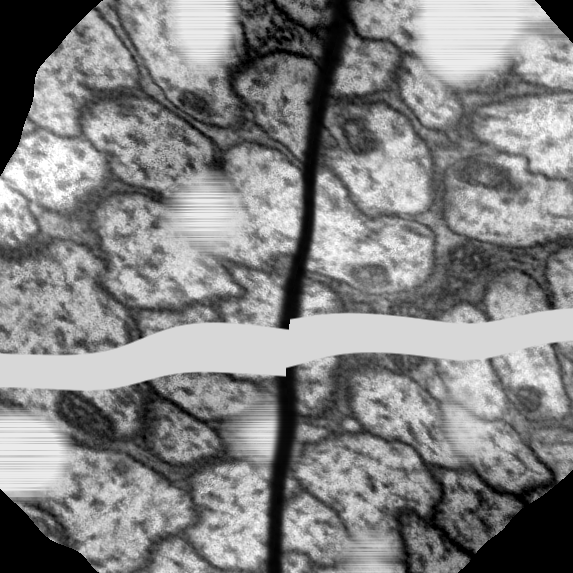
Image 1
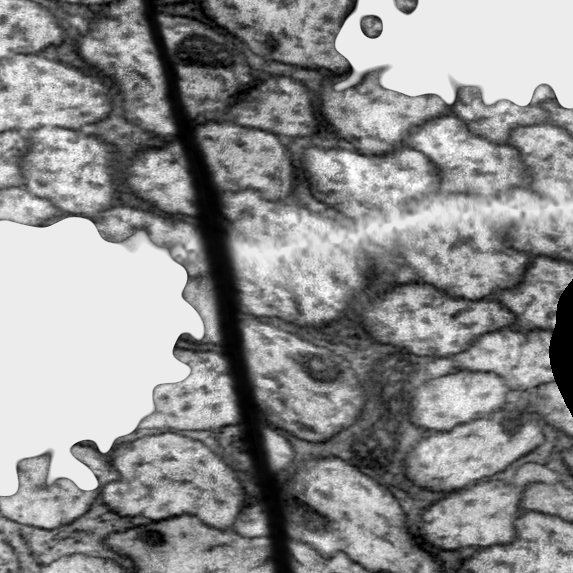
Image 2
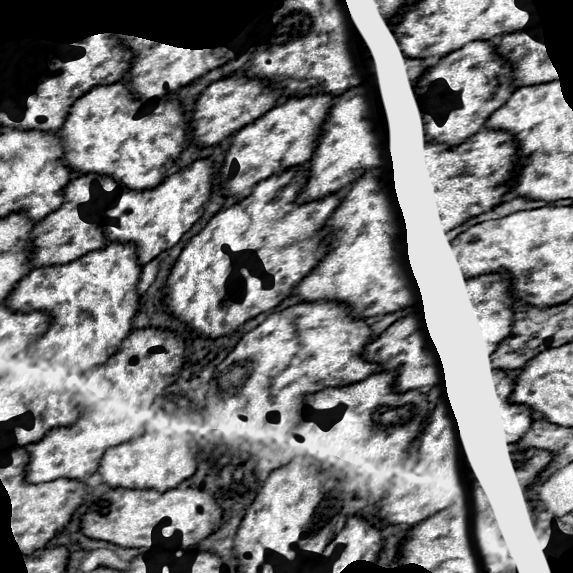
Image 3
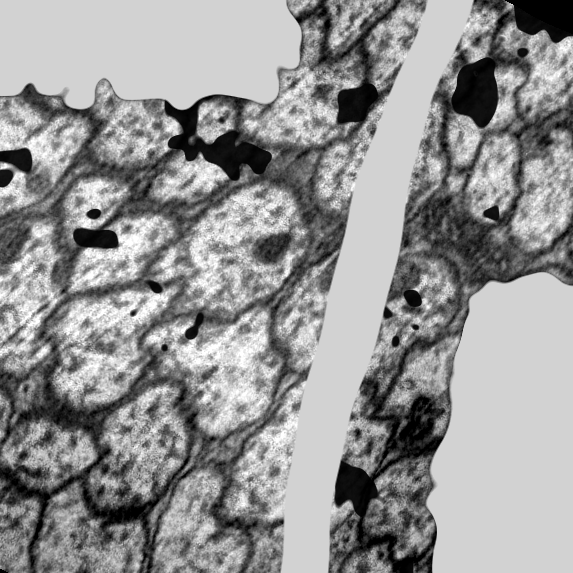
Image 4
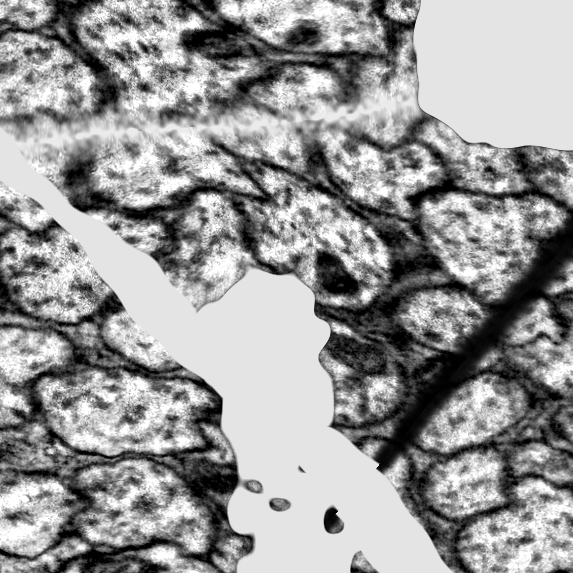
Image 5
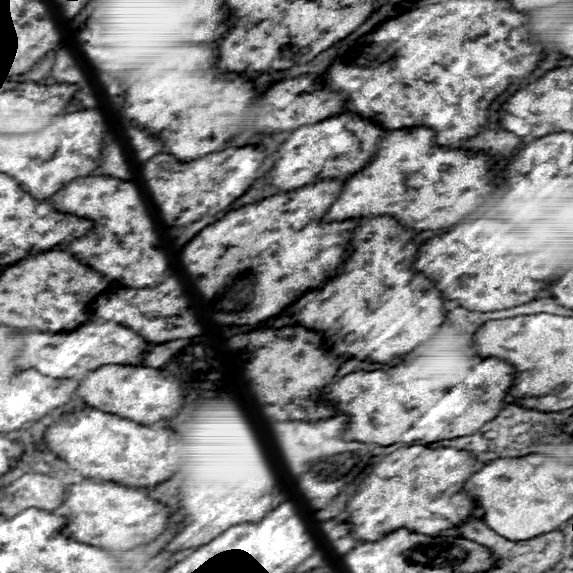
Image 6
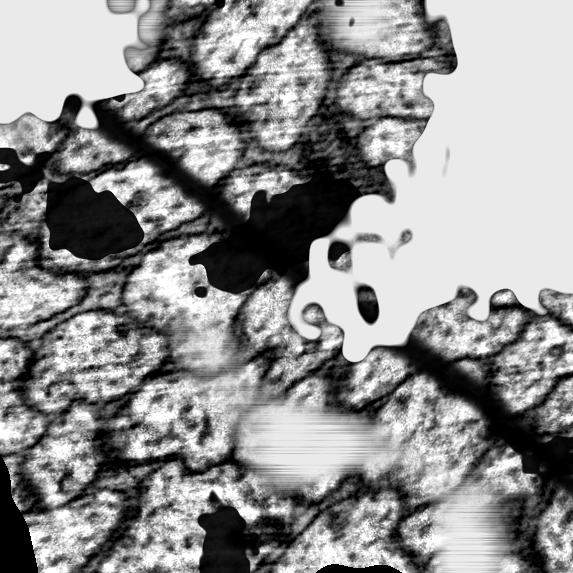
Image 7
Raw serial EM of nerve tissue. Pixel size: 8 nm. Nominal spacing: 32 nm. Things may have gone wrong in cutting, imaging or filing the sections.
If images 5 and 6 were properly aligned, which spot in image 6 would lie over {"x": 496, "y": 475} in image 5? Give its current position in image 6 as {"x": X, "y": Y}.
{"x": 69, "y": 506}

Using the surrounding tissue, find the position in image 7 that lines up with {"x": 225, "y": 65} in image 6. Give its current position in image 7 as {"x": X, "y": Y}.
{"x": 397, "y": 489}

